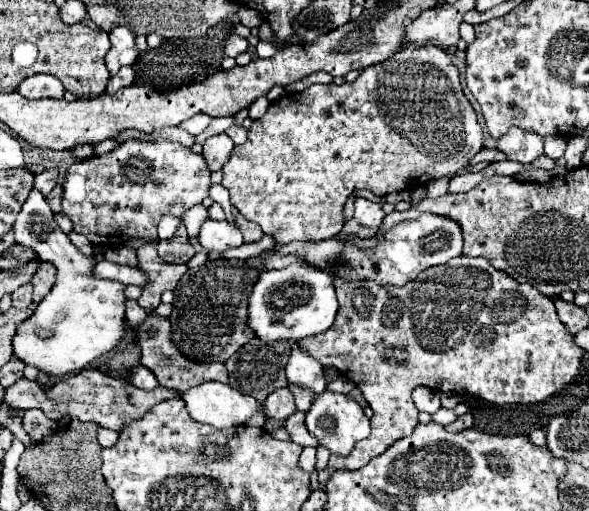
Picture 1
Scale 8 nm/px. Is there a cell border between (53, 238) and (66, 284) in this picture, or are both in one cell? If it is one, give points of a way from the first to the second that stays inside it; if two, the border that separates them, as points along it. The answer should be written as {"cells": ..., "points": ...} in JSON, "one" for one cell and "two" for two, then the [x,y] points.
{"cells":"one","points":[[63,261]]}

